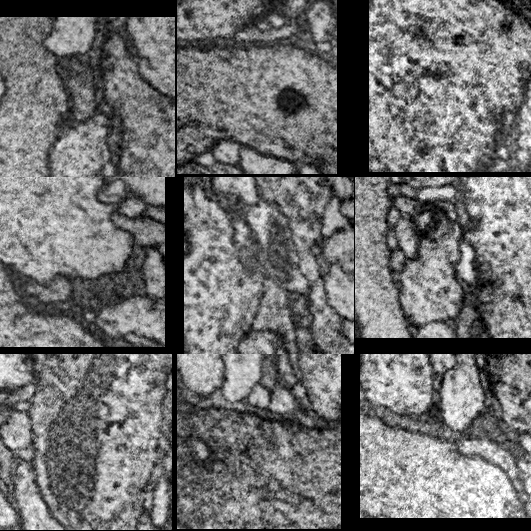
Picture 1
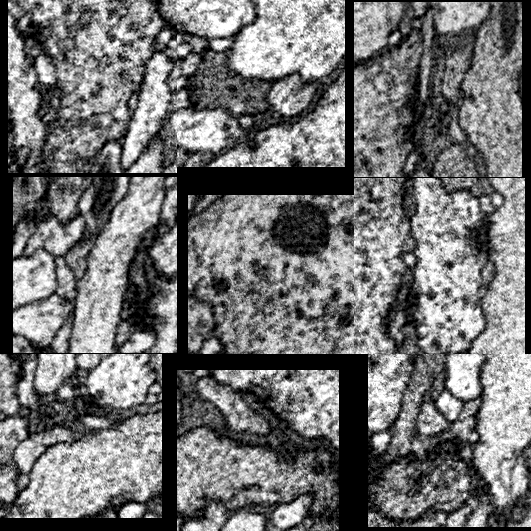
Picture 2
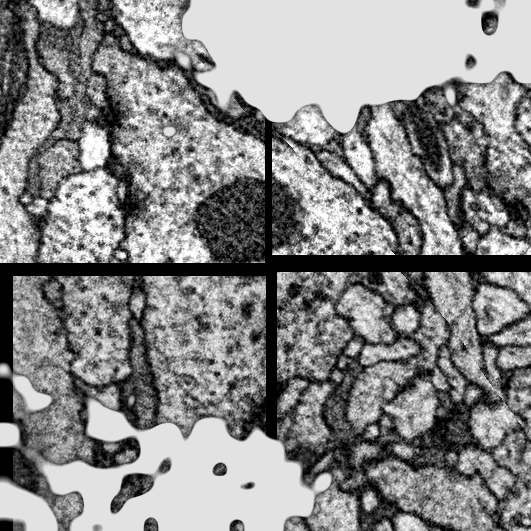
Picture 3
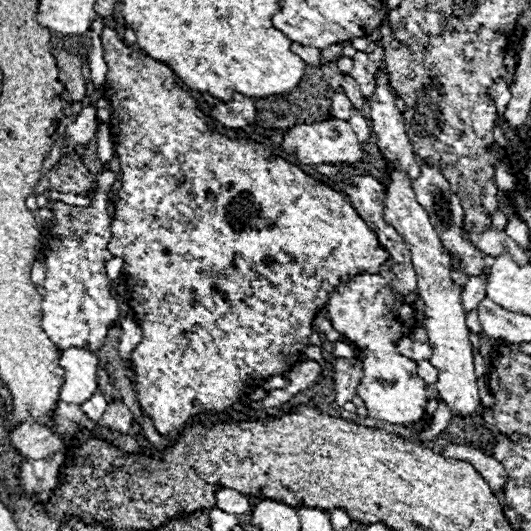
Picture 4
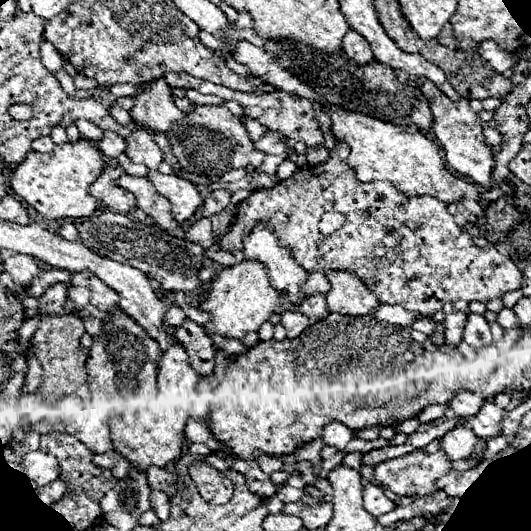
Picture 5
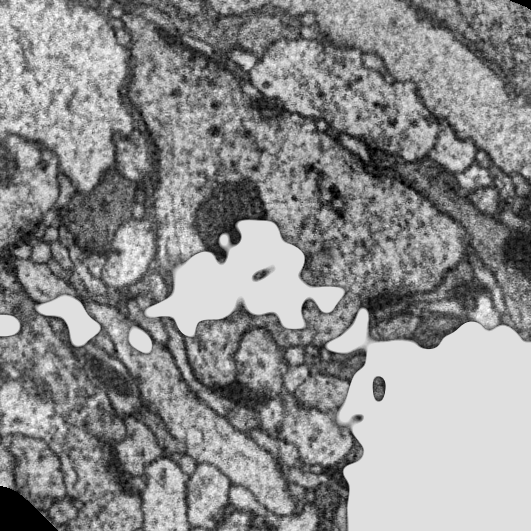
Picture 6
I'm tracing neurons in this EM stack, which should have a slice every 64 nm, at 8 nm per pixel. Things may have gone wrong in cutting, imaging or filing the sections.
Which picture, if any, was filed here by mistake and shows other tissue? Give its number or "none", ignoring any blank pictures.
5

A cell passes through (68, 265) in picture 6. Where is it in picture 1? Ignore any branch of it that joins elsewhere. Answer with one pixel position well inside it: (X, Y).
(6, 456)

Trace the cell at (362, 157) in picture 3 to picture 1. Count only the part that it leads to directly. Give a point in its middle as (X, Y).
(208, 301)

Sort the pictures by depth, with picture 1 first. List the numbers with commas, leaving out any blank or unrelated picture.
1, 4, 2, 6, 3

